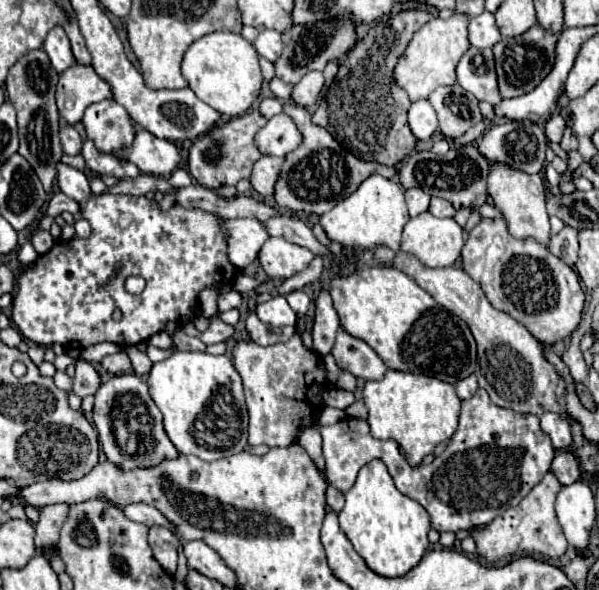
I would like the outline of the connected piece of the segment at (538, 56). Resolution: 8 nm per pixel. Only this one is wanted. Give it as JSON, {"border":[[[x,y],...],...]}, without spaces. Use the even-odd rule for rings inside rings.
{"border":[[[532,26],[528,32],[516,38],[502,38],[498,44],[492,46],[494,60],[496,60],[496,74],[498,74],[498,90],[502,98],[516,98],[530,90],[534,90],[546,74],[554,66],[554,48],[558,36],[542,30],[540,26]]]}

